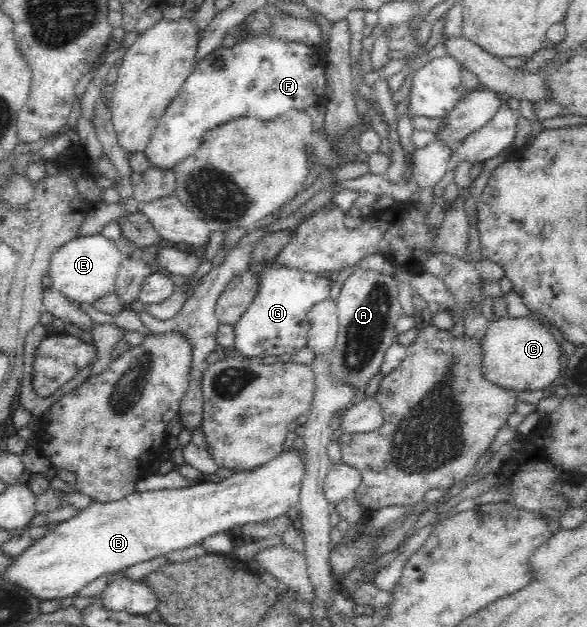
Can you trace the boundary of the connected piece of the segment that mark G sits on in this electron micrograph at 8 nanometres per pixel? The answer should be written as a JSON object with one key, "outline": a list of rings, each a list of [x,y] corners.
{"outline":[[[275,260],[263,262],[266,265],[257,274],[259,290],[248,305],[240,320],[235,323],[234,347],[243,358],[293,354],[308,345],[309,323],[307,312],[315,303],[327,299],[332,281],[311,275],[295,268],[277,266]]]}

